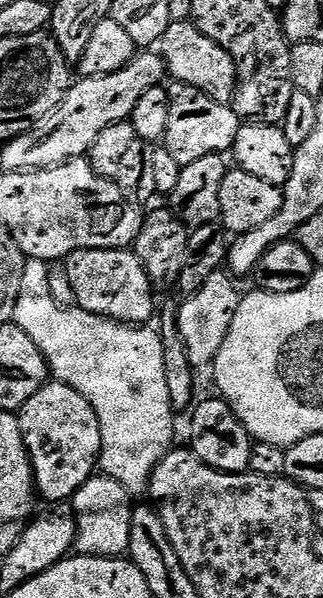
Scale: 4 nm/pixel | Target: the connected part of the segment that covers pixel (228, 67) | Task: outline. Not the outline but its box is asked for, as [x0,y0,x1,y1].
[160,21,238,105]

